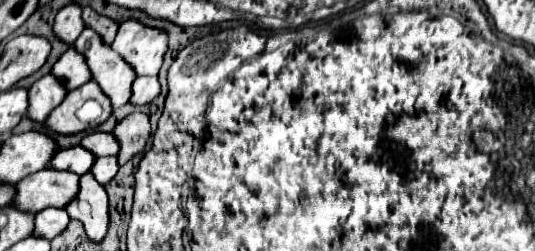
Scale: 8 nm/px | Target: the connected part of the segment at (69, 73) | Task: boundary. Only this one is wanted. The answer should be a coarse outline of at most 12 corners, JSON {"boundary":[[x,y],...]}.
{"boundary":[[73,46],[55,62],[51,74],[67,90],[91,80],[85,58]]}

